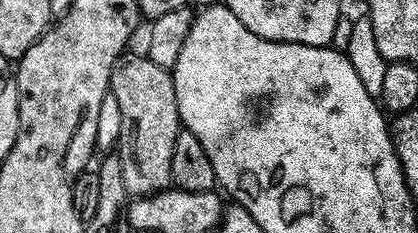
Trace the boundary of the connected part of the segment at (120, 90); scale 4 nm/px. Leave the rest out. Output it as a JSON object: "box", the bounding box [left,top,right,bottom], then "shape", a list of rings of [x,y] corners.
{"box":[109,51,183,194],"shape":[[[129,51],[117,60],[116,67],[111,71],[109,92],[115,95],[119,115],[123,115],[119,156],[126,194],[157,193],[170,184],[171,151],[175,151],[175,139],[183,128],[175,103],[172,72],[159,67],[159,63],[151,63],[144,52]]]}

